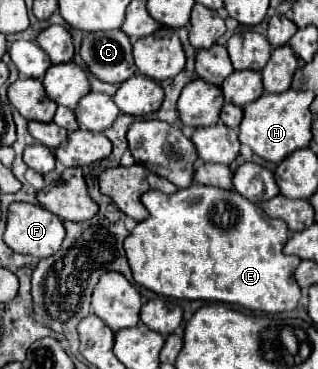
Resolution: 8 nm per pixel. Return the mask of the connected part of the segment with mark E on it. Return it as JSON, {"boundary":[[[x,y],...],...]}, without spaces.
{"boundary":[[[200,184],[176,190],[174,194],[148,190],[142,194],[142,204],[150,216],[138,222],[124,240],[132,276],[140,286],[168,298],[212,300],[266,314],[294,310],[298,306],[300,288],[294,280],[294,270],[300,264],[300,258],[286,256],[282,252],[288,240],[288,226],[284,220],[264,216],[258,204],[252,204],[236,190],[222,190]]]}

